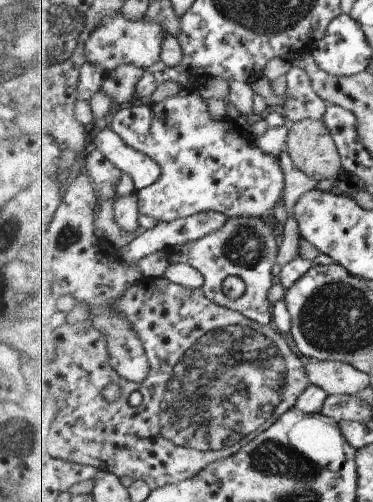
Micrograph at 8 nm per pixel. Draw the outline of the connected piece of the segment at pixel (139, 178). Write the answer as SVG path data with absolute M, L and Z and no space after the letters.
M99 126L94 130L95 146L112 160L122 172L133 177L136 192L155 184L162 175L162 168L147 153L129 146L112 127Z

